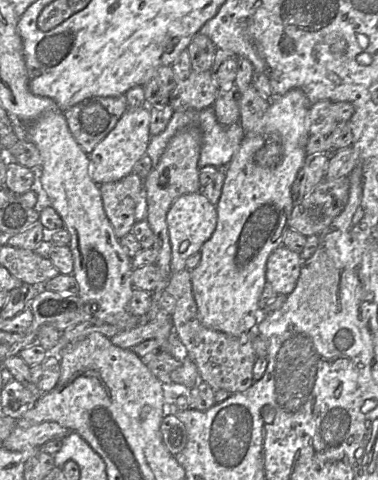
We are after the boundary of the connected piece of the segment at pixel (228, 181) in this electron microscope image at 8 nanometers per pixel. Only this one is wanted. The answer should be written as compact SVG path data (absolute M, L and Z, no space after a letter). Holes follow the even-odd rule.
M292 89L284 95L274 96L270 101L269 109L267 110L265 116L261 120L260 126L257 130L254 130L255 134L247 134L245 136L240 148L233 156L231 162L225 168L225 180L222 187L221 195L218 203L215 205L217 210L217 224L215 231L211 235L211 237L203 244L200 249L201 258L199 264L191 270L191 283L193 296L197 305L198 315L201 322L208 328L214 329L216 331L220 331L226 333L231 336L243 336L245 334L250 334L255 332L255 329L258 325L258 322L261 317L261 310L259 308L258 302L259 298L265 288L266 285L266 263L269 255L278 247L282 245L282 236L287 227L287 219L290 216L293 207L295 205L295 199L292 194L292 186L295 182L296 176L299 170L305 163L305 159L307 157L305 146L307 140L309 138L309 132L307 129L307 114L311 107L312 103L305 95L305 93L300 89ZM270 139L277 139L280 143L281 148L281 156L277 163L274 165L261 165L256 160L256 153L265 147L267 142Z

